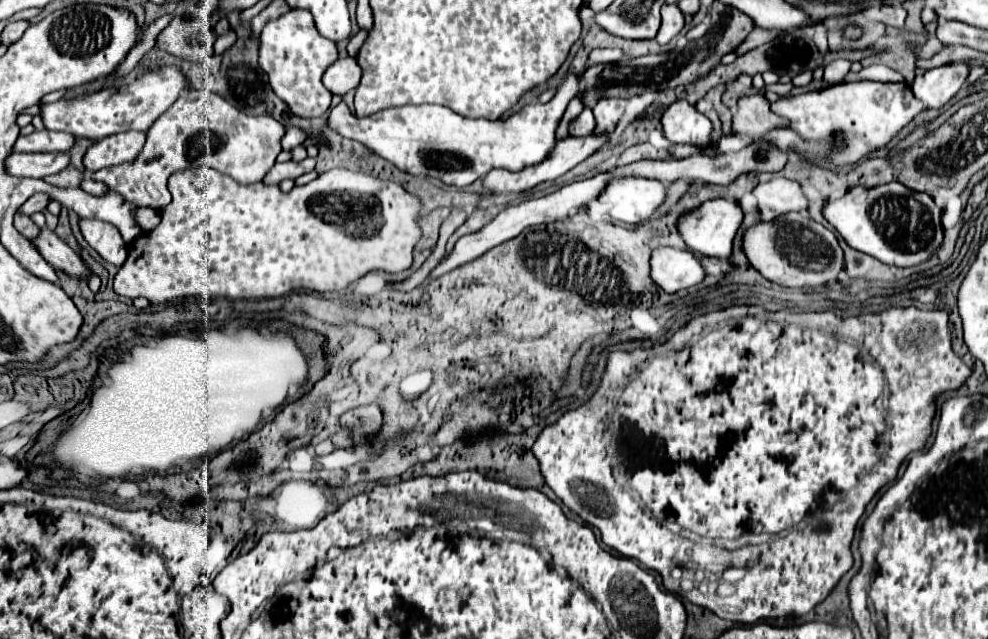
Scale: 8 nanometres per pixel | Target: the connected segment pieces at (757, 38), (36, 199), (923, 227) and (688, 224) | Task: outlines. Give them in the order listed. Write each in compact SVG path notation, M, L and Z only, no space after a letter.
M756 27L756 29L736 47L734 53L740 57L740 55L744 55L746 51L750 51L750 49L762 45L762 43L768 43L770 39L774 39L774 37L778 37L778 35L780 35L780 31L762 31L762 29Z
M36 193L36 195L32 195L32 197L18 209L18 213L30 217L30 215L36 213L36 211L44 211L46 205L48 205L48 201L50 201L50 197L48 197L46 193Z
M902 183L878 185L872 189L854 187L842 199L828 201L824 205L826 221L844 237L844 241L886 263L896 267L914 267L936 255L942 247L944 229L940 221L942 211L934 205L926 193L910 191Z
M714 199L706 201L702 207L698 207L692 213L684 213L678 221L680 235L684 237L686 245L700 255L706 257L718 257L718 259L730 259L732 255L732 239L736 237L736 229L740 229L744 221L744 213L736 201L726 199Z

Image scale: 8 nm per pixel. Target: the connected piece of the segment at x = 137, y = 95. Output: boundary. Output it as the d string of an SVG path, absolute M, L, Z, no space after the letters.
M158 67L152 73L142 75L128 87L120 89L102 89L98 93L92 93L78 101L58 101L52 105L42 107L42 117L48 129L52 131L66 131L72 135L78 135L82 139L100 141L106 135L122 133L122 131L148 131L150 123L178 99L178 93L186 87L184 75L178 71L178 67Z

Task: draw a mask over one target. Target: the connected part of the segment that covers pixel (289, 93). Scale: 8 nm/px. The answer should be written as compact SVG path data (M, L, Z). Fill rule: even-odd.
M290 9L288 13L272 19L264 25L260 37L260 67L268 73L274 93L290 107L298 117L322 117L330 109L332 93L322 85L324 71L338 59L336 43L322 37L314 25L310 11Z

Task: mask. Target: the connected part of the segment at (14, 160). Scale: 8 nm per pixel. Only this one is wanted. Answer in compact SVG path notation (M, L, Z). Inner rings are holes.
M12 153L6 159L6 171L14 177L36 177L62 171L70 163L66 153Z

